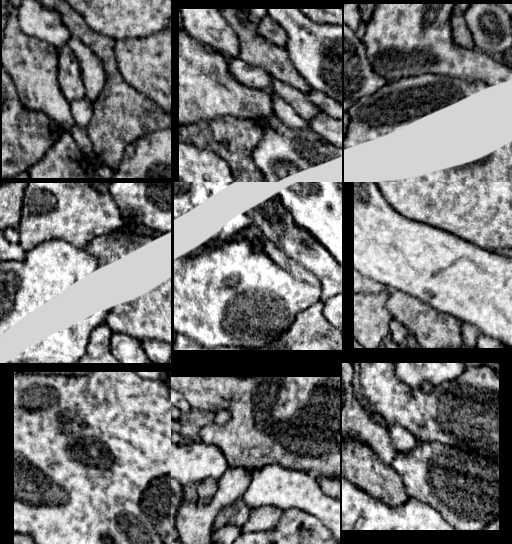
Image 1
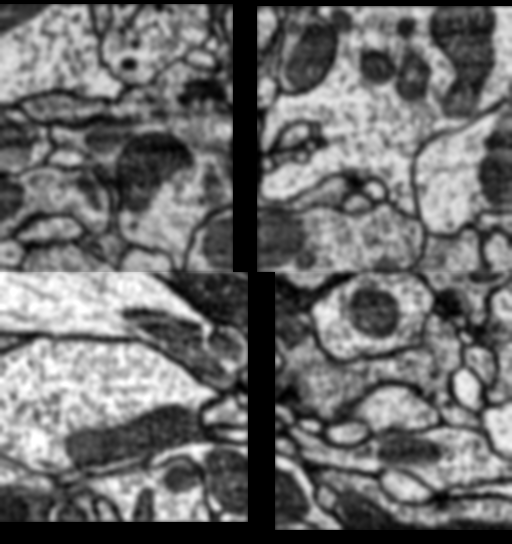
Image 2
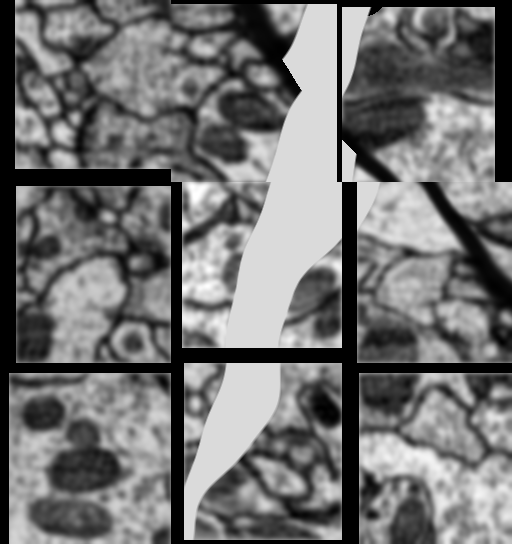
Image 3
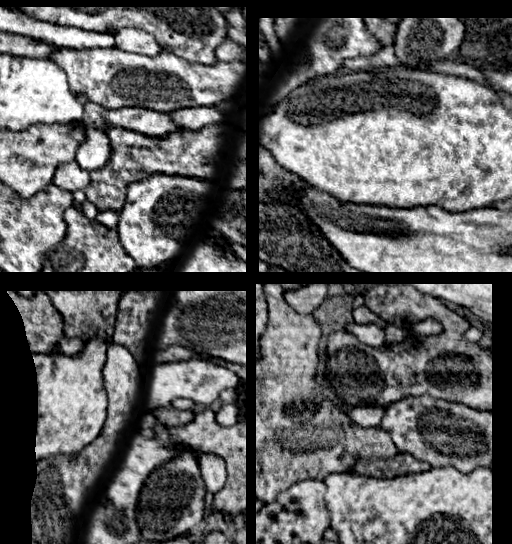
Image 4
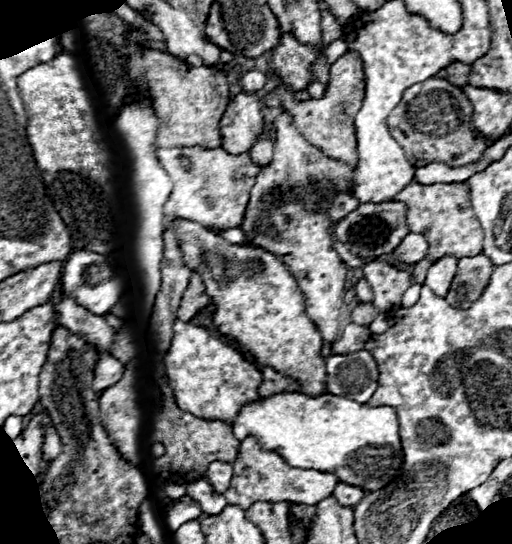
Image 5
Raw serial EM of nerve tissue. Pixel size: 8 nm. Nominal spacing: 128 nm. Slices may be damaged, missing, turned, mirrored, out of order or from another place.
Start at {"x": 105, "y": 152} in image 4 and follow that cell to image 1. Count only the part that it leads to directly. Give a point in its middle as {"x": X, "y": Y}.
{"x": 93, "y": 76}

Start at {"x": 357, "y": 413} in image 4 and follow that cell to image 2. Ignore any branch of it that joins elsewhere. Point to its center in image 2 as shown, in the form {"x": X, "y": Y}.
{"x": 67, "y": 159}

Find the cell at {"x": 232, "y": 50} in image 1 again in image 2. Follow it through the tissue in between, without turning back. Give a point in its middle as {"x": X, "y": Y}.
{"x": 404, "y": 487}

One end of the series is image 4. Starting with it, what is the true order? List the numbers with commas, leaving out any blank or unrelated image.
4, 2, 1, 3, 5

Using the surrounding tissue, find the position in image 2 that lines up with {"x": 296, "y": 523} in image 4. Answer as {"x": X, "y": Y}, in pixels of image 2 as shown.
{"x": 143, "y": 36}

